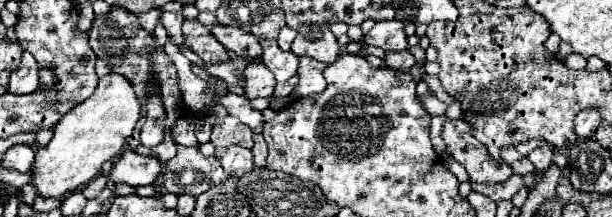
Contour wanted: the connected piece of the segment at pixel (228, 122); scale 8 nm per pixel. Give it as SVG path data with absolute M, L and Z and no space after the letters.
M228 115L224 121L214 125L212 143L216 147L222 147L222 145L244 145L244 147L252 149L254 147L252 129L248 129L248 125L236 121L236 117Z

